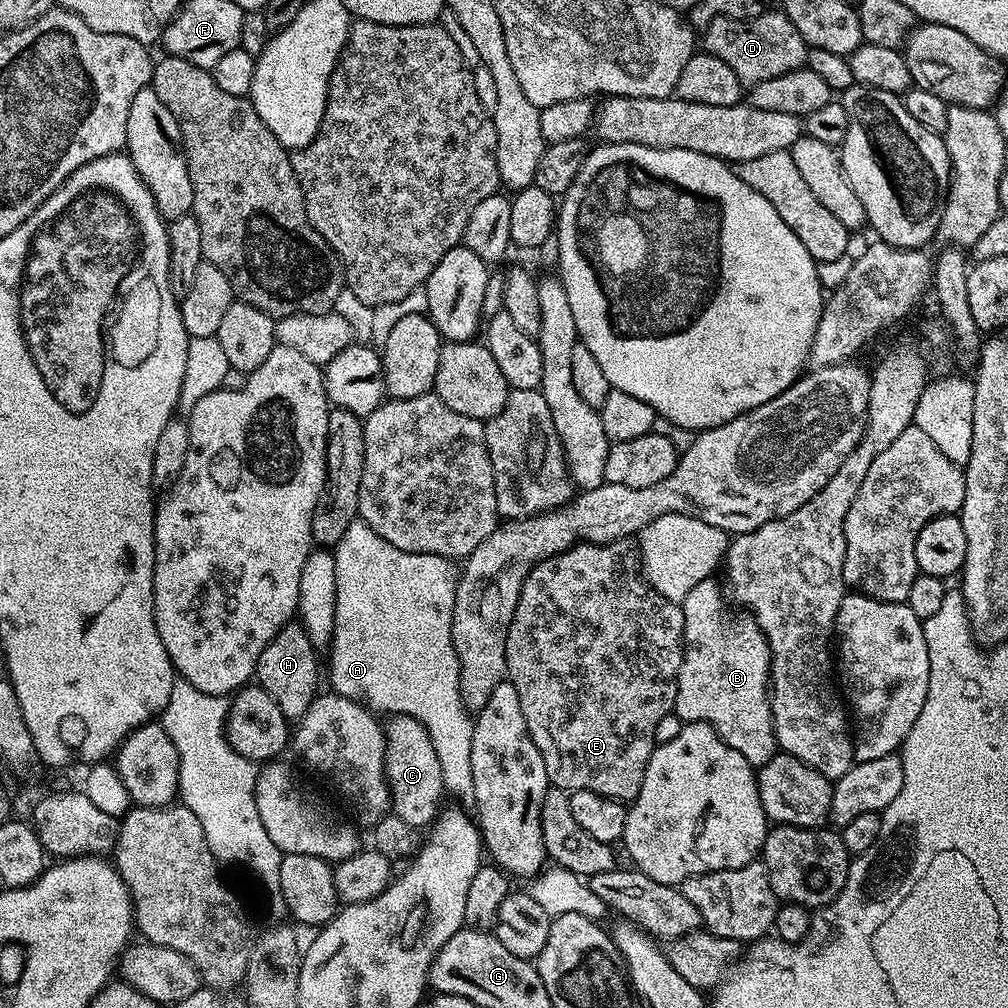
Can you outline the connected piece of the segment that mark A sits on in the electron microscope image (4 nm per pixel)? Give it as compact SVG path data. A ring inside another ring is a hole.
M359 518L354 522L350 522L346 534L342 534L342 538L334 545L332 557L334 558L334 582L338 582L338 598L334 610L334 634L330 645L332 669L329 672L327 669L326 672L327 679L328 676L332 679L331 691L337 696L363 698L377 713L413 716L418 722L422 722L422 726L430 734L430 742L434 742L434 750L438 754L438 762L442 766L445 789L449 793L452 791L456 796L467 797L472 790L470 742L472 741L474 720L468 709L464 707L460 697L460 663L458 662L456 647L452 641L452 615L454 614L454 598L456 597L456 581L458 579L457 569L455 567L452 569L448 565L451 563L445 557L418 554L417 552L403 552L398 550L398 546L390 546L390 542L386 542L386 538L382 538L365 520Z

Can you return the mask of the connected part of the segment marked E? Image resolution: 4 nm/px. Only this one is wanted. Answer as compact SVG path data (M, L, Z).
M577 542L571 546L565 547L563 550L556 553L551 558L541 559L539 562L533 564L532 568L524 577L524 584L520 587L520 597L516 603L516 609L512 615L512 621L508 627L506 634L506 666L508 667L506 673L507 683L514 686L514 690L518 690L518 702L522 706L522 718L526 718L526 730L530 730L530 738L534 738L534 746L538 746L538 750L542 754L542 766L546 766L546 774L548 775L548 783L553 788L560 788L566 793L581 792L582 790L590 790L599 796L605 796L611 800L618 800L621 802L631 802L635 800L638 790L642 790L642 778L646 774L646 766L650 754L656 749L658 737L656 731L660 728L660 723L663 722L667 716L676 707L676 675L680 672L680 667L684 661L684 610L683 607L675 600L668 600L662 594L658 594L652 589L652 585L648 583L647 579L642 575L642 564L638 559L637 553L634 551L633 545L628 542L617 542L614 544L585 544Z

